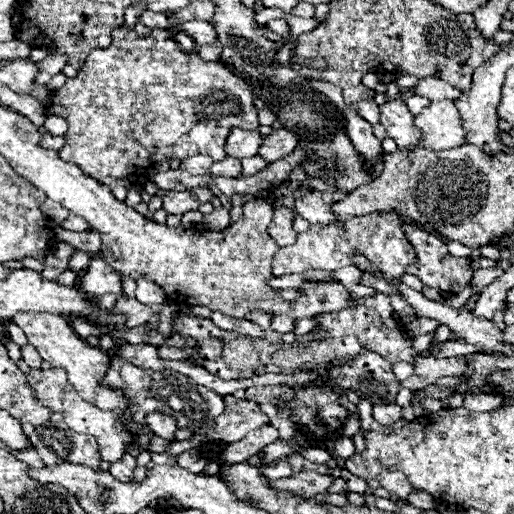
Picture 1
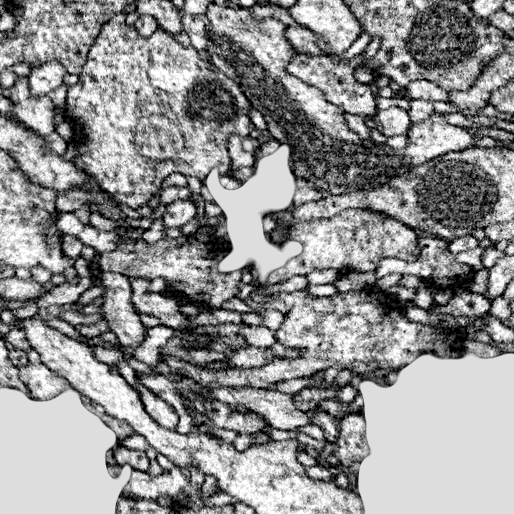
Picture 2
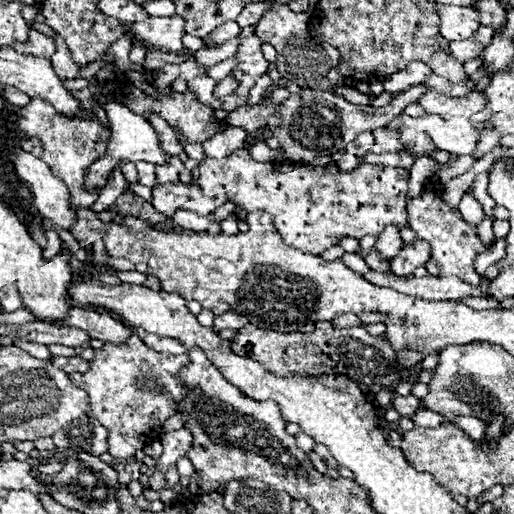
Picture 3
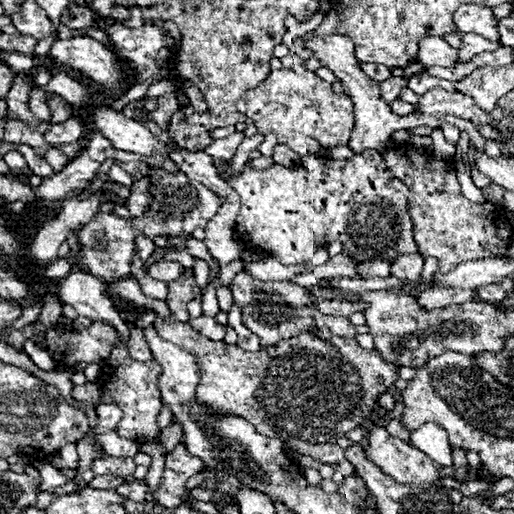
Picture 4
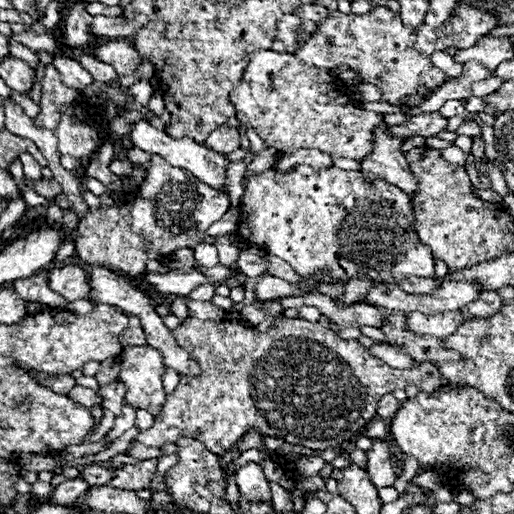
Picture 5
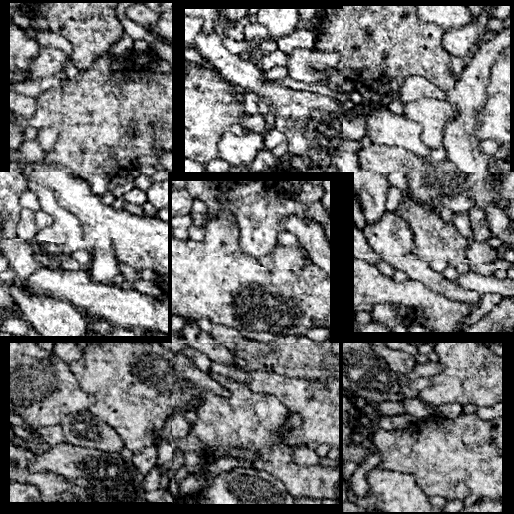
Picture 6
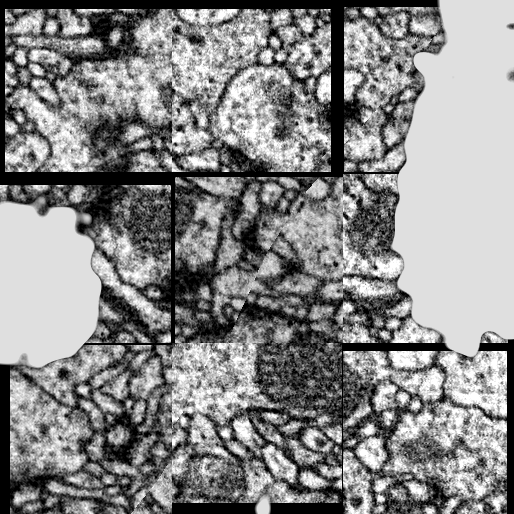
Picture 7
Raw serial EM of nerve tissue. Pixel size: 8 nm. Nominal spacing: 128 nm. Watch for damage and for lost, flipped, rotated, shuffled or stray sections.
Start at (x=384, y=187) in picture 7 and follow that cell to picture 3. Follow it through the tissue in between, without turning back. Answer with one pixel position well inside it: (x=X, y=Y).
(x=310, y=67)

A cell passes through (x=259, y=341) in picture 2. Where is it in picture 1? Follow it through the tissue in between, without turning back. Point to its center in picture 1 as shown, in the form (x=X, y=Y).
(x=236, y=326)

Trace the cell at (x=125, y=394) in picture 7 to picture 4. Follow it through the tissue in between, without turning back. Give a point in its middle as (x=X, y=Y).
(x=109, y=415)

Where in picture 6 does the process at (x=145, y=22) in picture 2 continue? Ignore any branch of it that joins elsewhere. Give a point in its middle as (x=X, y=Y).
(x=139, y=14)

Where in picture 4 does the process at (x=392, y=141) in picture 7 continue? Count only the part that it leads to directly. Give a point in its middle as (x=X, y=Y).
(x=438, y=102)

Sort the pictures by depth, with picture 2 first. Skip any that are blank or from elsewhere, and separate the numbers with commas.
2, 1, 6, 3, 4, 5, 7

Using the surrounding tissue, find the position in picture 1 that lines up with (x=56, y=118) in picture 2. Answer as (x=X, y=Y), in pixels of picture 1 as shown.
(x=49, y=114)

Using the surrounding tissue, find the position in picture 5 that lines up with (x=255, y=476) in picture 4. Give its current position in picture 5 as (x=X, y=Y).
(x=258, y=472)

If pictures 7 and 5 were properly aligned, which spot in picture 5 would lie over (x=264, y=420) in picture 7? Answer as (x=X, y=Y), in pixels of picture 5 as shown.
(x=261, y=445)

